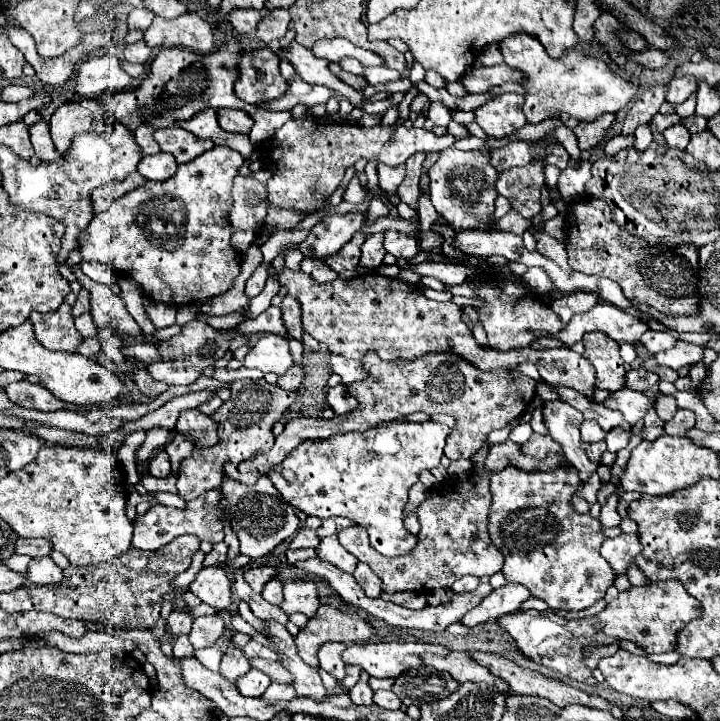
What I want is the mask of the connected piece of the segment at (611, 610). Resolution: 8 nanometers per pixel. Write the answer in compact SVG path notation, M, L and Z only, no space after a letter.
M659 581L649 587L633 587L629 593L619 593L617 599L607 603L607 607L593 617L567 621L563 617L555 617L555 613L529 609L503 615L497 621L507 633L511 633L525 657L575 681L595 685L595 677L591 677L591 671L583 663L583 645L593 641L613 643L617 639L627 639L639 643L647 653L667 653L677 645L679 631L699 615L699 603L685 591L683 585L679 585L679 581Z

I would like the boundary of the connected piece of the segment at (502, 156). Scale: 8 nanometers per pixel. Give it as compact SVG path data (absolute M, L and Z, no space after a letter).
M527 141L507 143L507 145L491 151L491 165L499 173L505 169L511 169L511 167L517 167L517 165L527 165L527 163L531 163L531 153L529 153Z

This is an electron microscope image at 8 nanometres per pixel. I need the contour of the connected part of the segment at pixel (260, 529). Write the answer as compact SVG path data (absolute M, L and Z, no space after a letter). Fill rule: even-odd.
M259 477L259 481L251 487L225 479L221 485L221 491L229 507L231 527L237 533L239 543L241 543L241 553L251 559L269 555L279 543L291 539L295 531L301 527L297 511L285 503L285 499L275 489L275 485L269 481L269 477Z

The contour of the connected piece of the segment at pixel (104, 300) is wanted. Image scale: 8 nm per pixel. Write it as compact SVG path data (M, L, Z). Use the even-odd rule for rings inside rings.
M73 265L71 271L75 273L77 281L89 291L91 295L91 317L95 321L95 325L99 329L105 329L111 325L119 327L127 337L123 339L125 345L133 345L133 343L141 343L143 339L139 337L141 335L141 329L139 325L135 323L135 319L127 313L125 309L125 303L121 301L121 297L117 297L107 285L101 285L101 283L95 283L91 281L79 265Z

